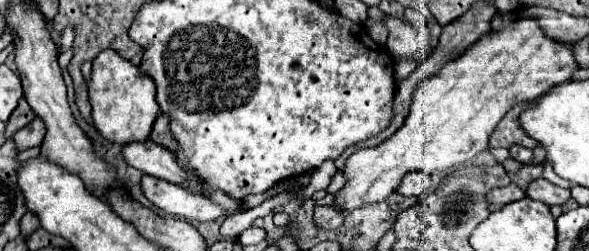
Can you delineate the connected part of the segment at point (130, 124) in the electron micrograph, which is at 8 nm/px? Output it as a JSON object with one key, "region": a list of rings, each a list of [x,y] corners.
{"region":[[[104,50],[92,62],[92,80],[88,84],[88,96],[92,104],[92,120],[98,132],[116,144],[144,142],[150,138],[152,122],[160,114],[156,104],[156,86],[152,78],[142,74],[140,66],[132,64],[126,58],[120,58],[116,50]]]}

